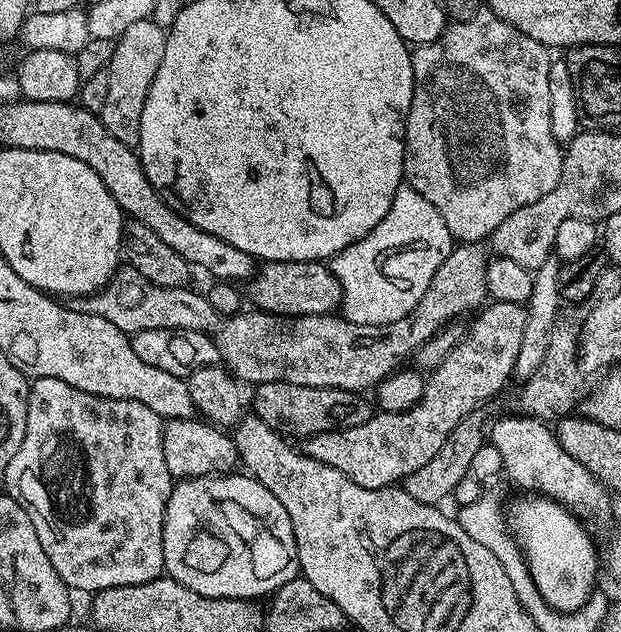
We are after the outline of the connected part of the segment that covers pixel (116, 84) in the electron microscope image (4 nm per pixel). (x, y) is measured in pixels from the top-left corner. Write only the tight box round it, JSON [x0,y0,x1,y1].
[99,19,168,149]

